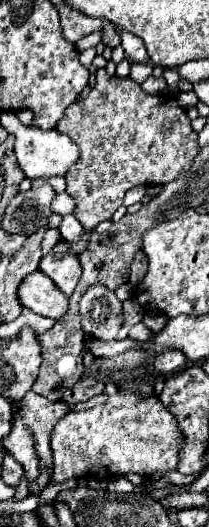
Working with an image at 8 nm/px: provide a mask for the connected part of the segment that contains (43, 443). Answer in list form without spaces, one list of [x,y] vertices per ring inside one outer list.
[[[27,392],[19,400],[19,414],[21,422],[29,428],[29,432],[35,436],[35,450],[39,456],[39,472],[49,472],[49,484],[53,484],[53,460],[51,460],[51,446],[49,446],[49,434],[53,426],[70,411],[78,412],[87,410],[97,404],[105,403],[108,395],[99,394],[87,402],[78,404],[65,404],[65,402],[47,402],[43,396],[35,392]]]

